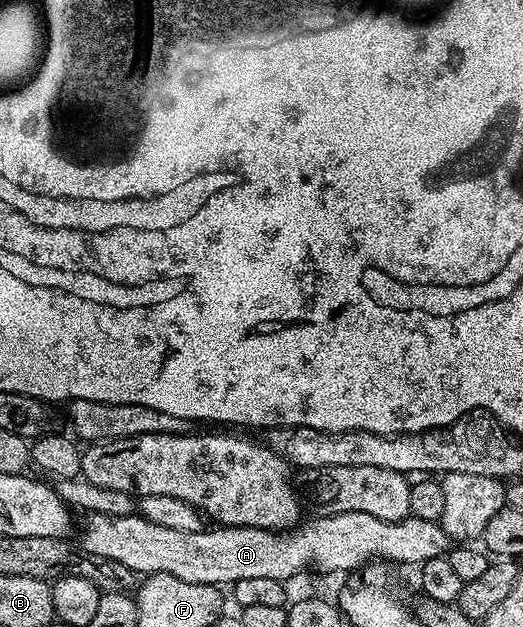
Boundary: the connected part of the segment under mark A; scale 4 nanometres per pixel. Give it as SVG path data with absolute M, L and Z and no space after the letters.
M89 512L86 520L79 524L79 532L81 528L81 544L80 547L88 552L91 556L102 556L103 558L111 558L111 562L123 562L123 566L127 566L131 571L138 574L152 574L154 572L162 572L163 574L175 574L175 578L183 578L183 582L199 582L200 584L216 584L218 586L231 586L235 582L239 582L239 578L275 578L282 582L289 582L292 576L297 576L300 572L305 572L308 568L318 568L321 572L353 572L374 563L388 562L390 565L396 564L413 564L419 566L423 562L427 562L436 556L443 556L448 553L451 547L449 535L441 529L440 523L436 520L424 520L423 518L415 518L409 516L406 520L399 522L383 522L383 518L375 518L372 514L359 514L352 512L351 514L335 514L334 516L318 515L318 520L306 519L304 522L298 523L296 528L288 530L270 530L268 528L226 528L224 526L209 526L200 532L188 532L187 530L171 530L168 526L155 526L155 522L147 522L147 518L143 518L140 514L131 516L112 516L111 514L99 514L98 512Z

